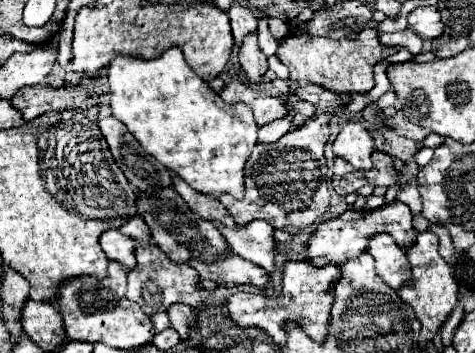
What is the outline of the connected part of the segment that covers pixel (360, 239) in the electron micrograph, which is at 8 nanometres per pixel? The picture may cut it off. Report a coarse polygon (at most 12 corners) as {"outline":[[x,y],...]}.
{"outline":[[401,201],[349,207],[319,223],[305,249],[315,267],[341,265],[367,249],[367,237],[415,241],[413,213]]}

